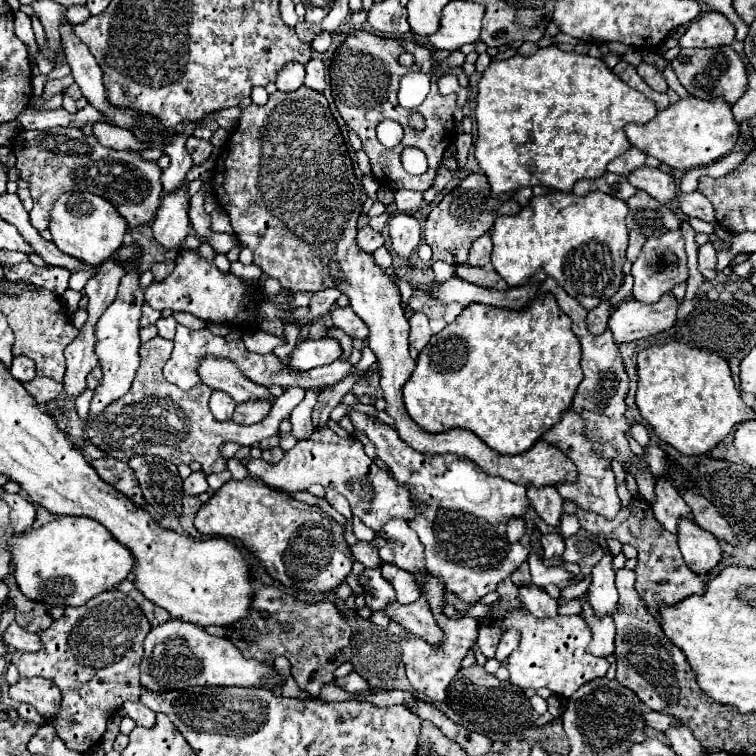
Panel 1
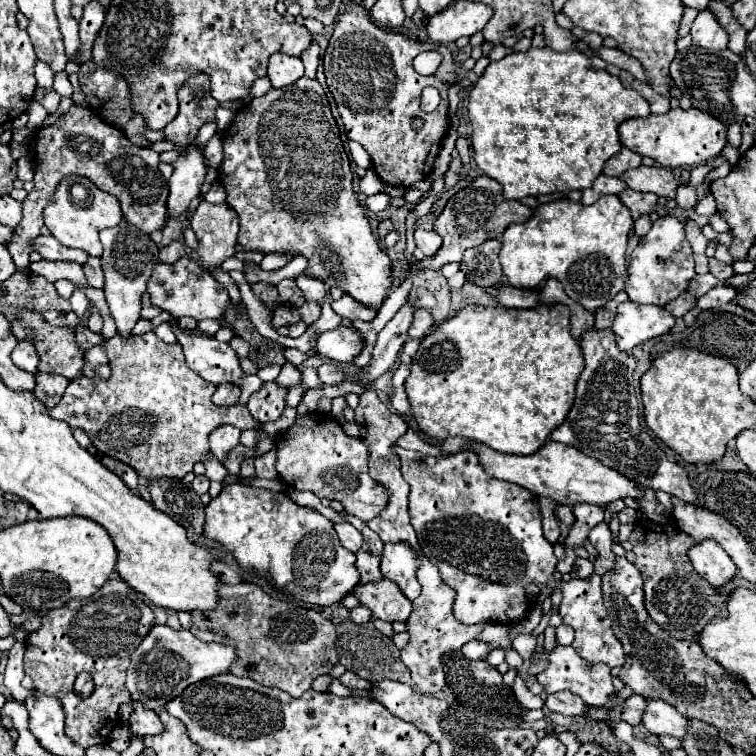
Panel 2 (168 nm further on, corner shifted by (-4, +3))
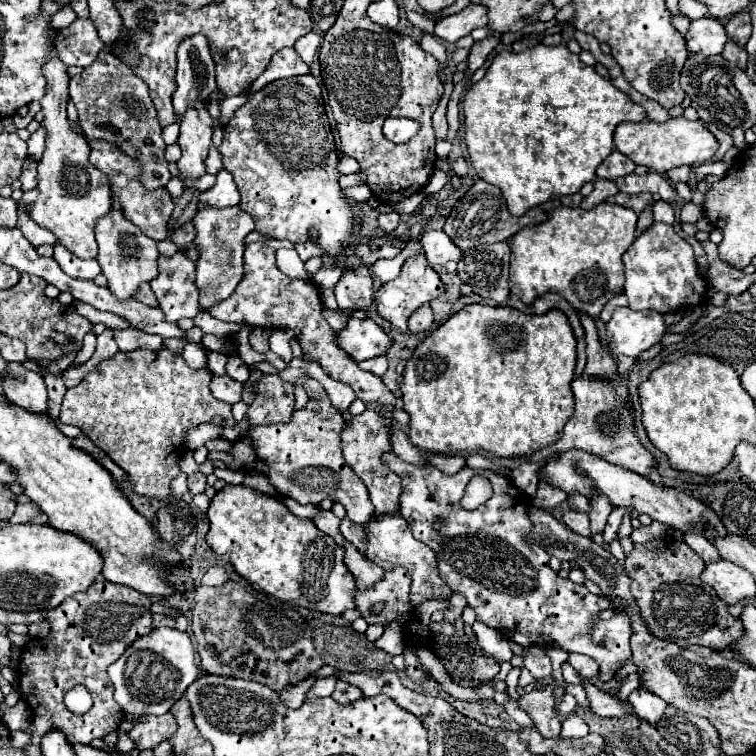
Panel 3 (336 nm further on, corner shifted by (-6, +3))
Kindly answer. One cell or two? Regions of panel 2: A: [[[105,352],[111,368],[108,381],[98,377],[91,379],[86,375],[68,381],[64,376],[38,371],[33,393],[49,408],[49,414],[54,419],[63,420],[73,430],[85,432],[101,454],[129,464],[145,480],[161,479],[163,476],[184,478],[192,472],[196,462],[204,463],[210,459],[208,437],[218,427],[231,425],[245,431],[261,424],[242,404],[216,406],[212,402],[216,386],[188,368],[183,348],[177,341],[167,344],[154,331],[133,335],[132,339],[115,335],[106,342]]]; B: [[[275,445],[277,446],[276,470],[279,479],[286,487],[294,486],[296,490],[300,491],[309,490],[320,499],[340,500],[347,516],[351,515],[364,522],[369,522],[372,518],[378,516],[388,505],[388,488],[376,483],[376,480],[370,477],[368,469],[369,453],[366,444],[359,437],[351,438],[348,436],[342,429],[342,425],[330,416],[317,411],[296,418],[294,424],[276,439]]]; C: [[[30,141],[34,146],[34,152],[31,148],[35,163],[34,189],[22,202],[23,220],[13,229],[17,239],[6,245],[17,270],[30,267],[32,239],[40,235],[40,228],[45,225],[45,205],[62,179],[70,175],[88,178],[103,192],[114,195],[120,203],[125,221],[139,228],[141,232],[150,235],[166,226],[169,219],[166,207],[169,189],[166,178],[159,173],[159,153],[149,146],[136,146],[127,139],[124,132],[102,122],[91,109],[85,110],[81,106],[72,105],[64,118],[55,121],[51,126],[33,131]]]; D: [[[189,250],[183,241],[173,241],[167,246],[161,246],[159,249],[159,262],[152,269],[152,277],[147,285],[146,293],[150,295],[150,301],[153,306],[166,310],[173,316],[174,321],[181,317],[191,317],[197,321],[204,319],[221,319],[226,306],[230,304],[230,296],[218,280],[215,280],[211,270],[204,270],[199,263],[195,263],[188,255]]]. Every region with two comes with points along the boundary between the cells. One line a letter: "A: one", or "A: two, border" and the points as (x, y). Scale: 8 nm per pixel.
A: two, border (69, 381), (62, 395), (49, 409)
B: one
C: one
D: two, border (187, 254), (184, 254), (172, 263), (159, 262)

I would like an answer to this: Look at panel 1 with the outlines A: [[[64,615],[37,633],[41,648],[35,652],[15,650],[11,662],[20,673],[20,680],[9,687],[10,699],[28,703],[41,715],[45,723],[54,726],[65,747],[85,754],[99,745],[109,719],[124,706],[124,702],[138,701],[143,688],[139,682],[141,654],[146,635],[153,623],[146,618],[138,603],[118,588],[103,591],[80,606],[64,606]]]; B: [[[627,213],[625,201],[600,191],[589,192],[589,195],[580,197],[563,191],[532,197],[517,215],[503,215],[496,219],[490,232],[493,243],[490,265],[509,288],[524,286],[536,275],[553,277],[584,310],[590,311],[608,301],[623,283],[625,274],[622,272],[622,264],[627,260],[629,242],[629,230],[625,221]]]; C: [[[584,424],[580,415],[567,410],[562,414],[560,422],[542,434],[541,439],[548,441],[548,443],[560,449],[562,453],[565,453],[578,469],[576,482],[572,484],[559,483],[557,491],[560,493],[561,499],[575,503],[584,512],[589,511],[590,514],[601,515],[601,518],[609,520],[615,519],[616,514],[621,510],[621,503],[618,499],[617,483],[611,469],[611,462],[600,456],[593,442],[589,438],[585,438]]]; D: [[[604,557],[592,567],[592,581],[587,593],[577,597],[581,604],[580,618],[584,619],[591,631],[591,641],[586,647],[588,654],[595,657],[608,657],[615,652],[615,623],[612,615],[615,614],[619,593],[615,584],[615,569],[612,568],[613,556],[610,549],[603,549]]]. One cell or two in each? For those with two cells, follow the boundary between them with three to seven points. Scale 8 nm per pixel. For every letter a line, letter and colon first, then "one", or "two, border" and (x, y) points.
A: two, border (21, 678), (41, 676), (48, 678), (57, 687), (61, 700), (58, 714), (50, 723)
B: one
C: one
D: two, border (587, 593), (586, 600), (598, 615), (611, 615)

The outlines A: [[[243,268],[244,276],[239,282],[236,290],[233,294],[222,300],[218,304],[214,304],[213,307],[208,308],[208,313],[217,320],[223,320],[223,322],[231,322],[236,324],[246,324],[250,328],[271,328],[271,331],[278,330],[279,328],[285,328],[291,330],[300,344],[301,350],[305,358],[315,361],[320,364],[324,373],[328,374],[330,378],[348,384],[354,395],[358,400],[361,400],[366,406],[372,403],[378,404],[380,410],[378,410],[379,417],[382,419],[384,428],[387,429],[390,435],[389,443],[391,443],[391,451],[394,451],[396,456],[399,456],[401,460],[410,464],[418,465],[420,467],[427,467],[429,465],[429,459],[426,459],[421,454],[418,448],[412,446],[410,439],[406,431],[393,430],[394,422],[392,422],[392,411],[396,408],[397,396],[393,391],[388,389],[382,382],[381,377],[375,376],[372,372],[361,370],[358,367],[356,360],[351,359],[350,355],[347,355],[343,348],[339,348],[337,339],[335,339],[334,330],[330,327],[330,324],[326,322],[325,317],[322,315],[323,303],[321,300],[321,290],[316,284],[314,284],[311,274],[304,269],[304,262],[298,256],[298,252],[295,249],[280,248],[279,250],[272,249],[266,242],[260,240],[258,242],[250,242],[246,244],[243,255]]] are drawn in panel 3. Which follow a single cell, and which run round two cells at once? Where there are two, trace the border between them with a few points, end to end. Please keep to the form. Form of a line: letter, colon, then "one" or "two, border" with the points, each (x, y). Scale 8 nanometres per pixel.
A: two, border (275, 251), (276, 264), (281, 271), (292, 277), (311, 278)

